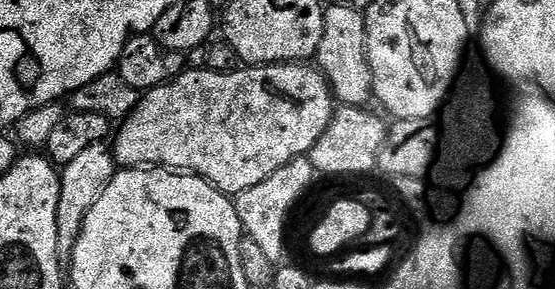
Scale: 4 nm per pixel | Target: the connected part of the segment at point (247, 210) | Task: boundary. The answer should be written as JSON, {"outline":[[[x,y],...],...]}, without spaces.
{"outline":[[[308,157],[292,159],[287,165],[283,165],[271,177],[259,181],[259,185],[251,185],[243,193],[235,196],[239,221],[244,234],[257,242],[271,257],[274,265],[280,264],[285,255],[285,243],[287,247],[287,228],[290,226],[289,214],[305,198],[305,190],[315,180],[315,172]]]}

